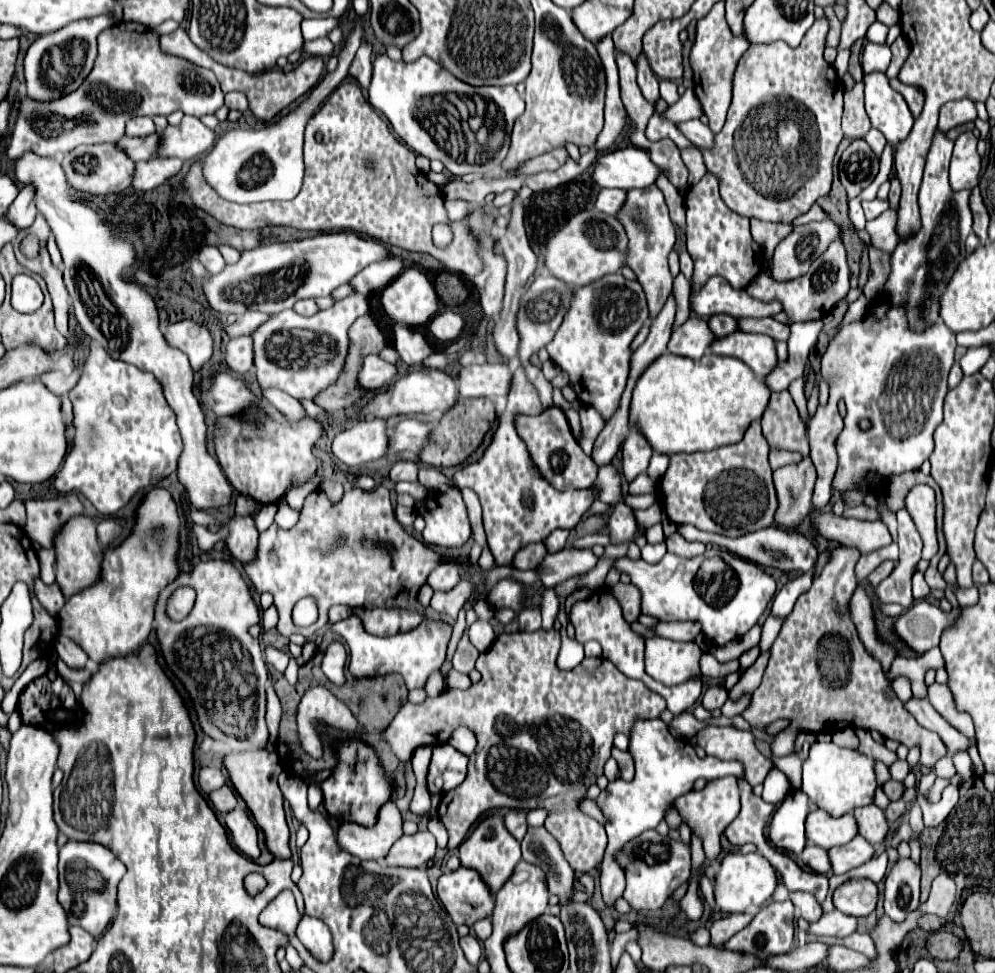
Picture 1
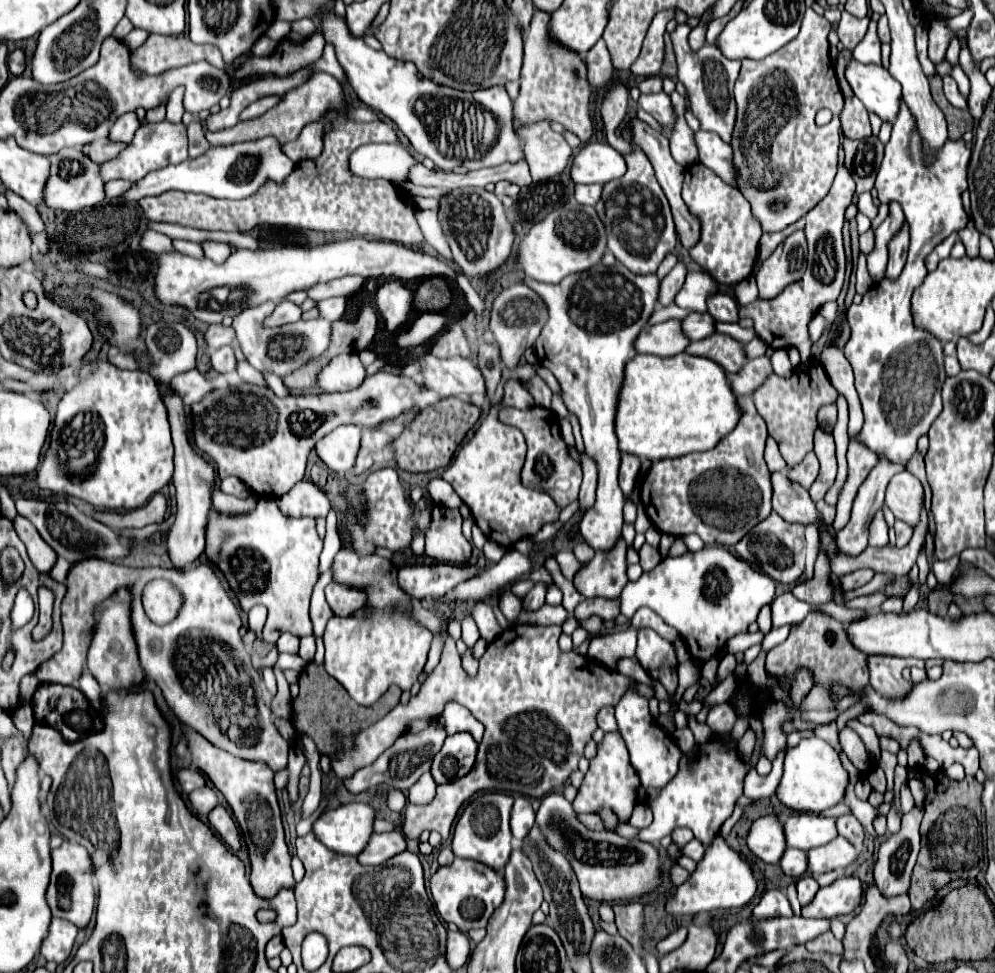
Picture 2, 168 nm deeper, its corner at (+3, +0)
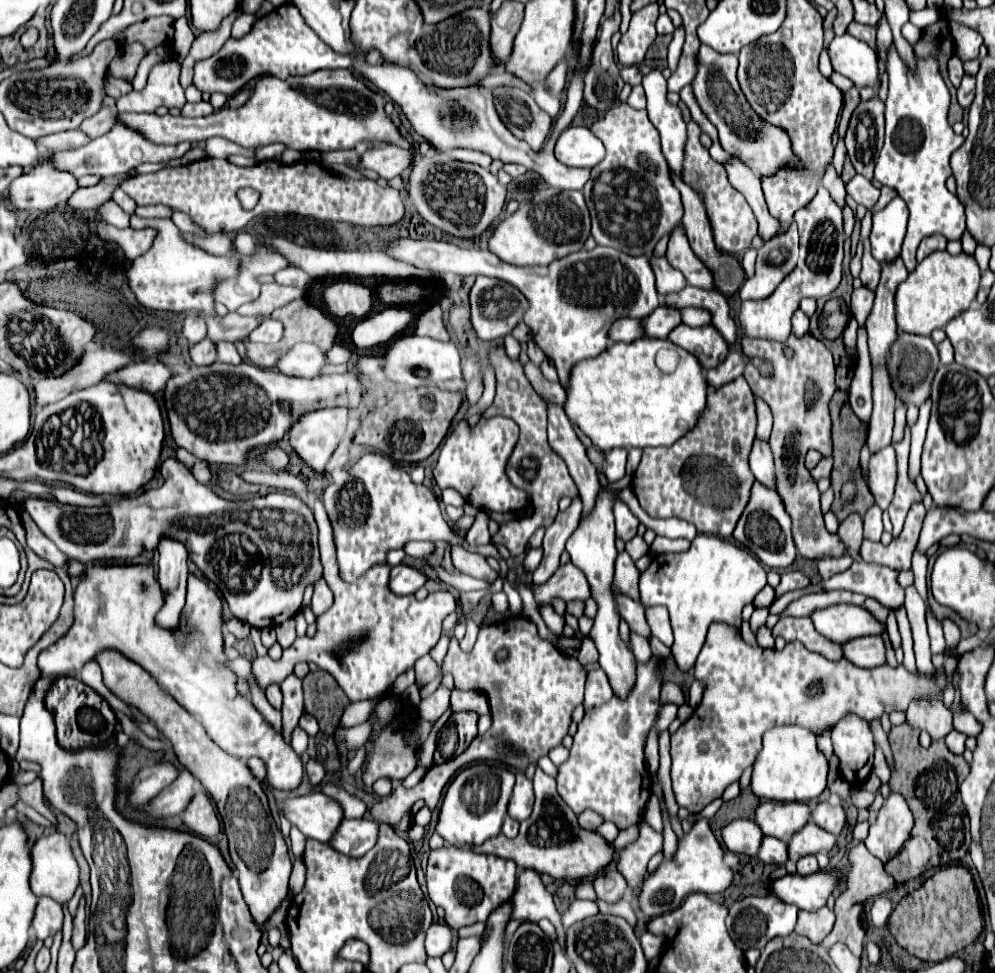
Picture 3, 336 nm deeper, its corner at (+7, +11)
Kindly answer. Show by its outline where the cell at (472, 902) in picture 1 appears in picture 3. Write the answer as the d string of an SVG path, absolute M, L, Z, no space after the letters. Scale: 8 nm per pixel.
M442 847L428 855L426 881L428 881L430 901L446 911L444 919L448 927L456 931L476 921L484 923L490 911L502 905L514 893L516 863L504 861L496 855L474 853L468 847Z

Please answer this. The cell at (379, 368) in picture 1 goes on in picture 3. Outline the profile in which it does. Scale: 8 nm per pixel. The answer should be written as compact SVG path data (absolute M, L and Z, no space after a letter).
M298 343L294 345L280 361L278 361L278 369L284 375L292 375L292 377L318 377L318 373L328 365L328 357L326 351L320 349L318 345L312 343Z

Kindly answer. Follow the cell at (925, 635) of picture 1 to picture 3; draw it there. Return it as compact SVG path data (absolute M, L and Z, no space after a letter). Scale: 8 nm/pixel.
M832 605L828 609L814 611L812 621L816 631L836 643L886 633L886 623L880 623L866 607L860 605Z

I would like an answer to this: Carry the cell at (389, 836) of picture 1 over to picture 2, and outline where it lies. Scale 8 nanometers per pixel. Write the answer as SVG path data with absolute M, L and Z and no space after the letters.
M344 804L324 812L314 824L312 832L318 842L338 854L356 856L368 844L372 834L374 808L368 804Z

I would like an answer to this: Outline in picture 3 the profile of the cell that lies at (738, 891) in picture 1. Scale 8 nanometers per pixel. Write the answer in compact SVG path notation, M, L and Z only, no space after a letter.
M698 819L688 835L678 841L678 851L672 861L664 861L642 885L640 911L646 917L658 917L674 911L692 893L714 895L726 891L734 881L734 871L724 863L724 849L710 829L708 819Z

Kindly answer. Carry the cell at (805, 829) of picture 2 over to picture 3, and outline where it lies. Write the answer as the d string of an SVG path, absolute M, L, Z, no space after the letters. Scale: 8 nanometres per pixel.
M766 801L756 809L754 821L760 825L764 835L788 841L800 827L812 819L812 807L808 803L776 803Z

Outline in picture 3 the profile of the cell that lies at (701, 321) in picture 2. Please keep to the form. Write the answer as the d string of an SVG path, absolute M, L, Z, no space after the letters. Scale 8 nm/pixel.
M658 307L650 317L644 319L644 327L646 327L646 335L648 337L656 337L656 339L666 339L666 335L678 327L680 321L680 311L678 309L670 309L670 307Z

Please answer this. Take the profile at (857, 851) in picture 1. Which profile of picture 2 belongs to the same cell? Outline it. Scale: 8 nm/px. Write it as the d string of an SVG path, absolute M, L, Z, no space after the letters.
M838 836L824 846L808 850L806 856L808 856L808 872L812 876L820 876L836 868L846 868L850 862L854 862L858 852L846 838Z

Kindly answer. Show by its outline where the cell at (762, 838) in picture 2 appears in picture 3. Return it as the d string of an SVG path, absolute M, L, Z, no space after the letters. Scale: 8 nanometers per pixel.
M736 819L722 829L722 837L726 849L744 855L758 855L764 833L756 827L756 823L752 823L752 819Z

